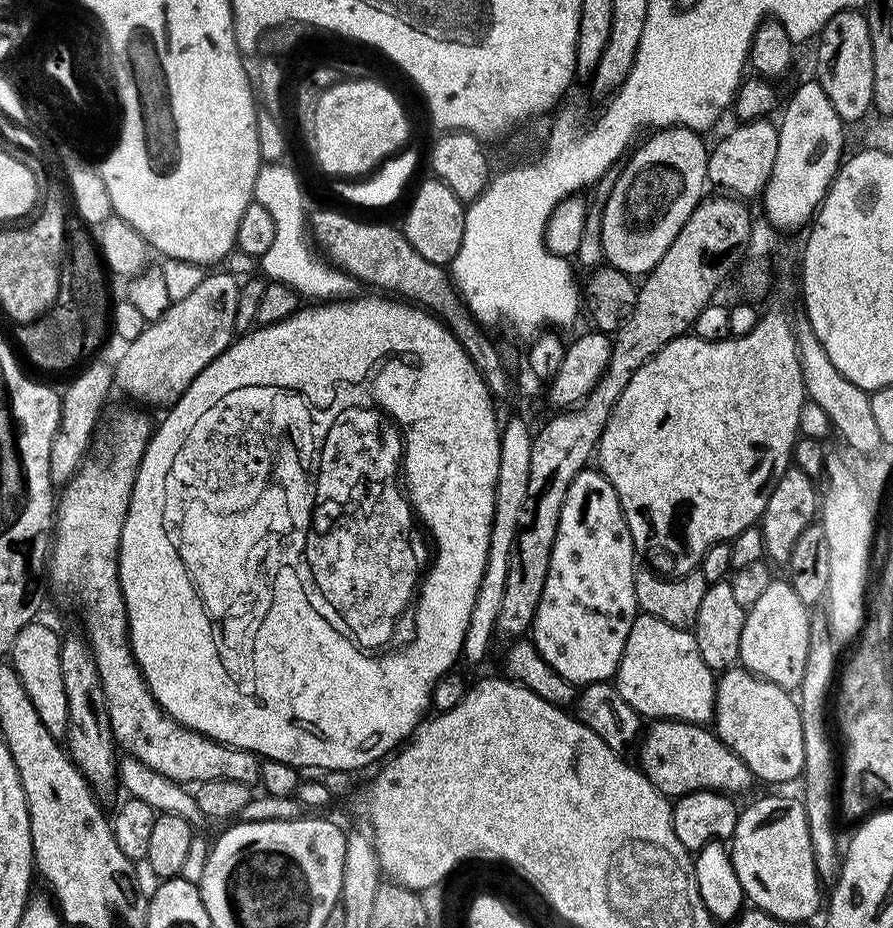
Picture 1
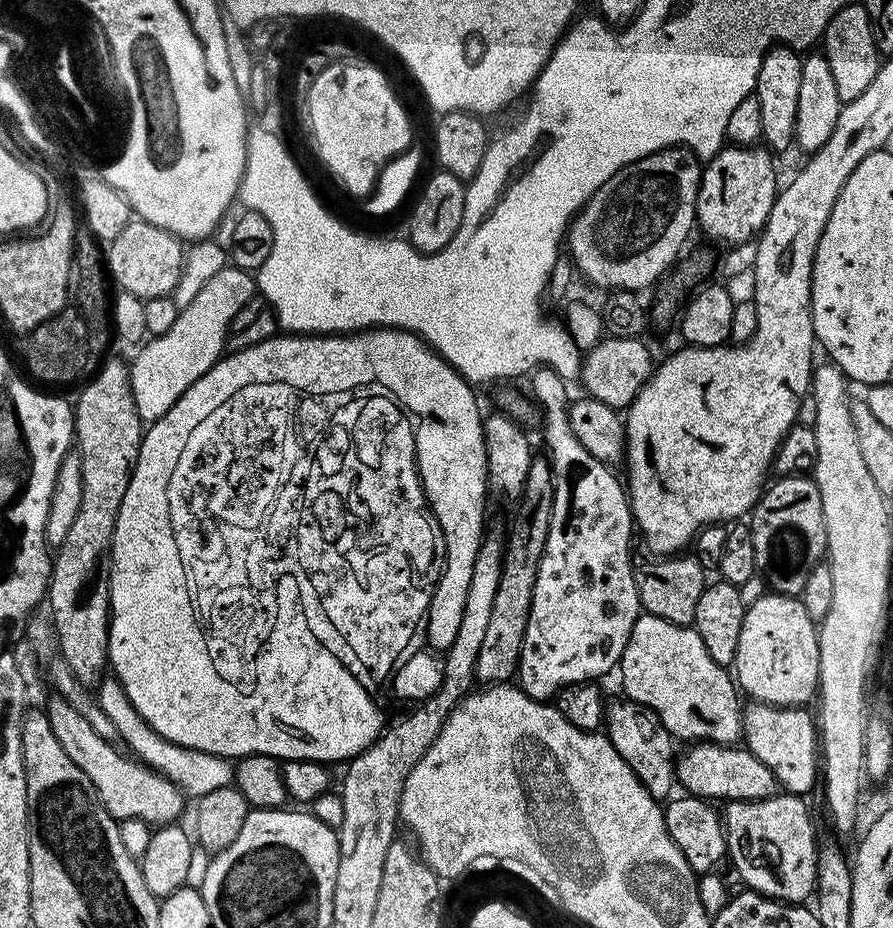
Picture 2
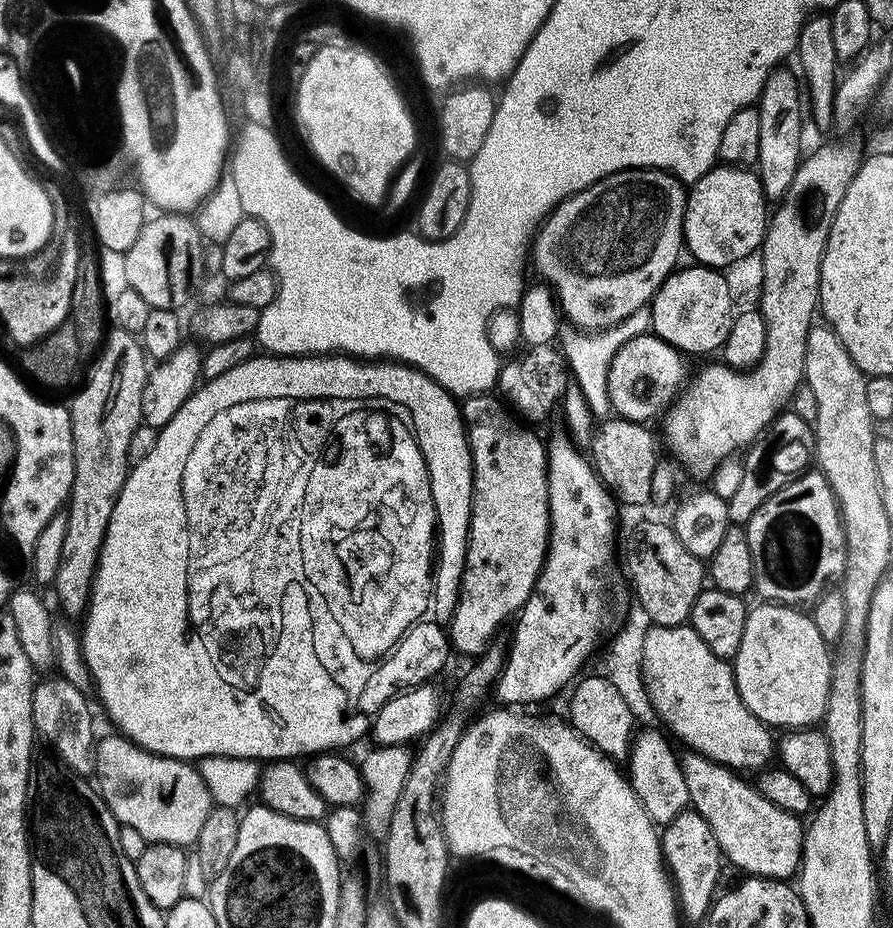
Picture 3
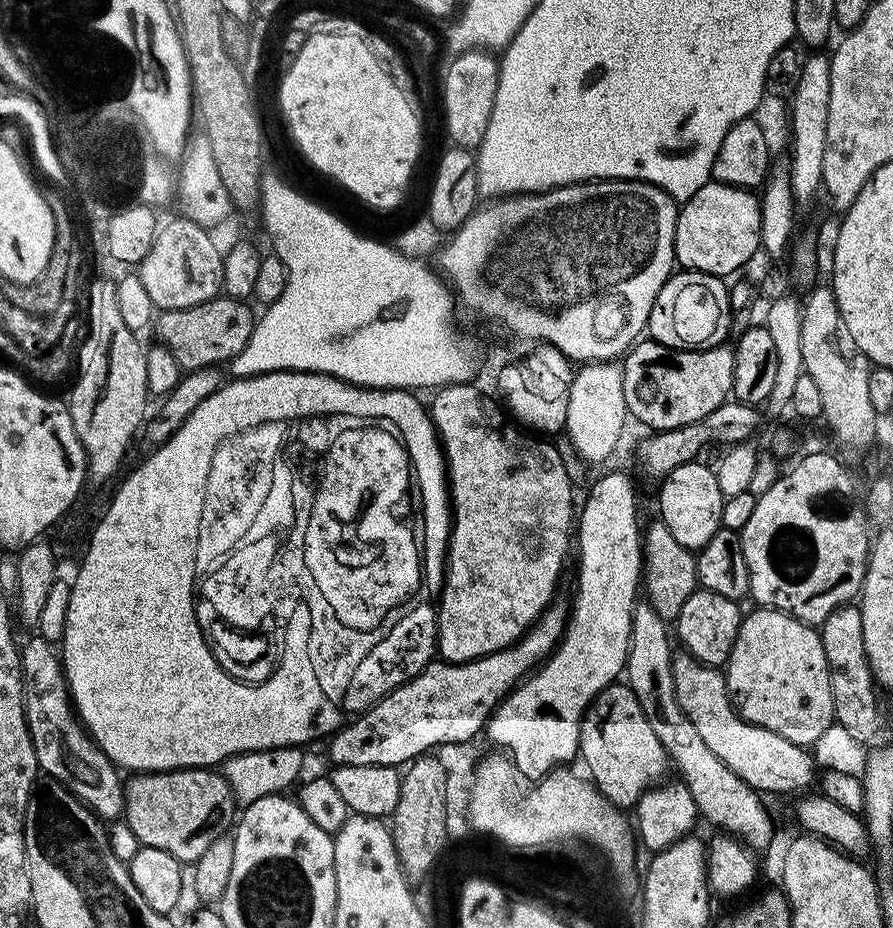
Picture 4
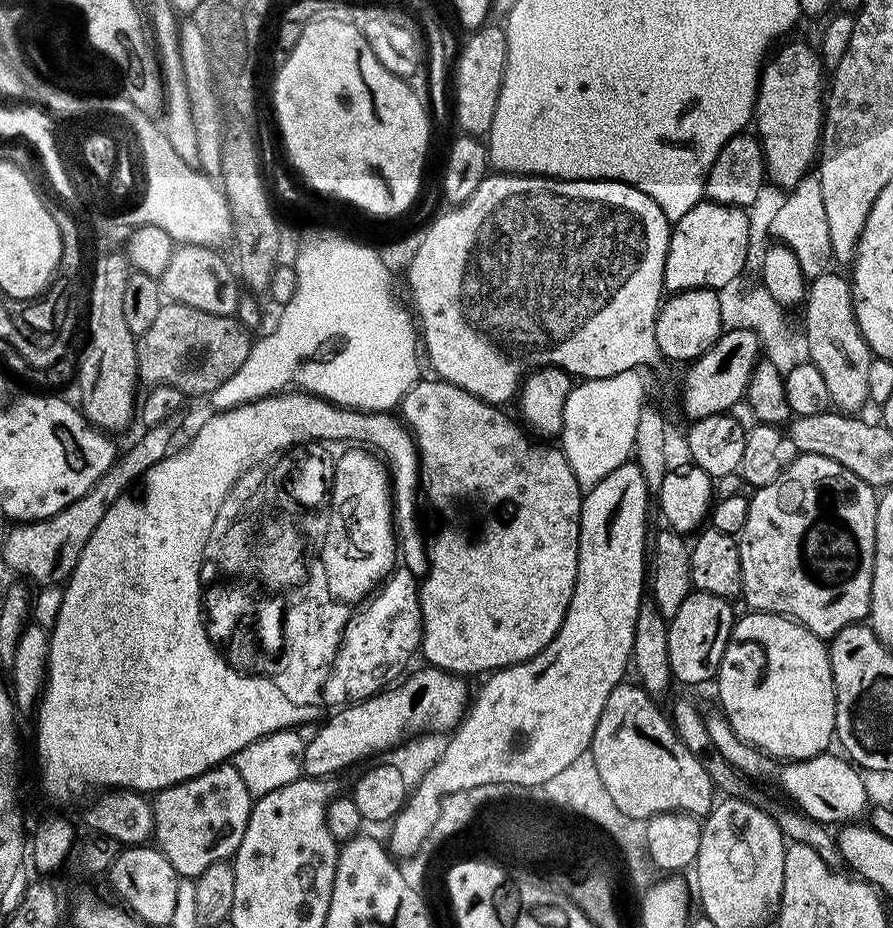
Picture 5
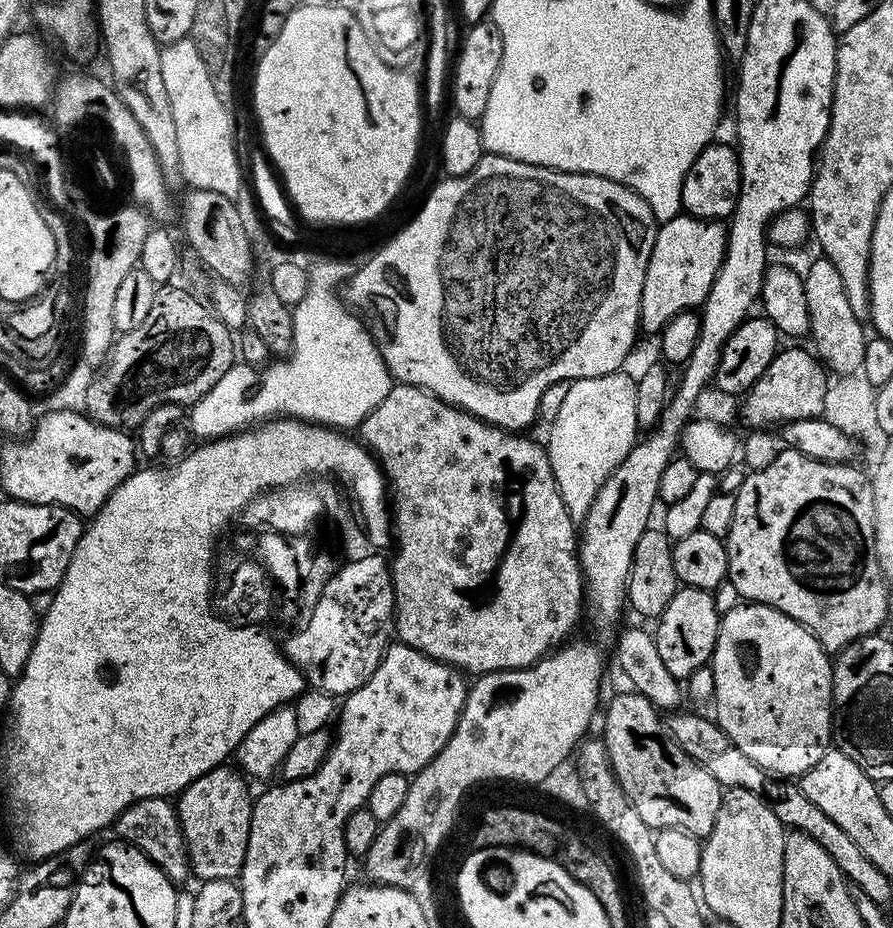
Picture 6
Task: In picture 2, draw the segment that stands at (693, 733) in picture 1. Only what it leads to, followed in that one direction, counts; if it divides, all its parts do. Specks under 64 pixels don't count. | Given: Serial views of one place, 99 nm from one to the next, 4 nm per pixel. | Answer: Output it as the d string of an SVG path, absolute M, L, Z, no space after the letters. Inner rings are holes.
M696 742L685 748L688 749L679 753L676 762L676 783L685 793L709 802L731 802L768 800L781 791L770 766L758 762L747 747Z

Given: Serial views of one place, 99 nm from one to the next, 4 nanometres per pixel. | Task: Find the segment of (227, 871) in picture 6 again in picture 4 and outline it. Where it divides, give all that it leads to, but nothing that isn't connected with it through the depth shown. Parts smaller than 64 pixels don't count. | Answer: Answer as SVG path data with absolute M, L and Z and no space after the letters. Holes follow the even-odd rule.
M174 768L170 772L142 772L131 777L132 781L124 784L124 810L123 819L128 819L128 828L134 835L140 839L139 843L145 848L157 848L158 850L166 850L174 859L180 861L181 865L191 866L196 863L198 858L202 858L202 854L208 847L210 842L214 842L214 838L225 835L233 827L234 817L238 812L238 805L233 800L233 793L230 785L228 785L224 776L219 771L209 770L208 768Z

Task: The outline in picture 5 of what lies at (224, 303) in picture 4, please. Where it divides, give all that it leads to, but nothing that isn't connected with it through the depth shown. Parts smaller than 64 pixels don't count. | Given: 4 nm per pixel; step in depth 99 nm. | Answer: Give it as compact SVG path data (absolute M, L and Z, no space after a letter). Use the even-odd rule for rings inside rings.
M175 302L161 303L158 315L136 342L136 370L145 385L169 384L182 390L185 397L207 397L242 362L246 362L246 354L250 354L254 343L249 329L245 328L233 316L210 314L194 306Z

